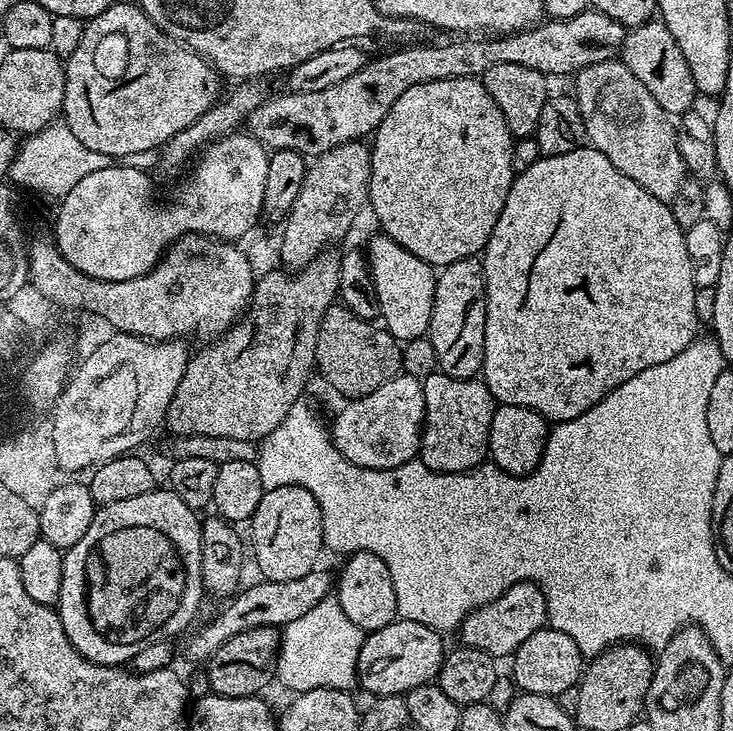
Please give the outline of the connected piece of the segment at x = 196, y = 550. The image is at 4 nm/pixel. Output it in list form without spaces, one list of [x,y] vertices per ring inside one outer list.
[[[160,486],[146,494],[138,494],[138,498],[126,498],[126,502],[110,502],[97,507],[94,522],[90,522],[90,530],[82,534],[82,539],[74,542],[74,546],[64,552],[64,569],[62,570],[62,594],[58,611],[60,621],[66,630],[66,638],[74,647],[96,664],[110,664],[113,666],[124,666],[131,662],[138,654],[138,650],[146,650],[146,646],[159,644],[161,641],[168,642],[176,636],[196,616],[200,608],[200,599],[205,599],[206,593],[202,582],[202,530],[201,517],[197,509],[186,506],[178,494],[174,494],[167,487]]]

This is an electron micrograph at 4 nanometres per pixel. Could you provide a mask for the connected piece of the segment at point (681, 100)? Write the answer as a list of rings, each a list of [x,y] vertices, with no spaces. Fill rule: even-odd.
[[[653,18],[631,29],[624,37],[624,46],[618,56],[634,74],[634,78],[638,78],[638,82],[642,82],[642,86],[654,94],[658,106],[662,106],[669,114],[693,111],[695,104],[692,103],[698,100],[698,93],[690,74],[690,66],[686,66],[686,58],[682,56],[682,50],[678,50],[674,34],[670,34],[670,30],[666,30],[659,19]]]

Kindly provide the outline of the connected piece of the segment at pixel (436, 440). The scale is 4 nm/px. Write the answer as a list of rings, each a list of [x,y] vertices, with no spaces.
[[[437,370],[423,377],[422,383],[424,431],[420,433],[420,461],[435,472],[468,472],[485,463],[490,422],[498,405],[483,379],[450,378],[450,374]]]

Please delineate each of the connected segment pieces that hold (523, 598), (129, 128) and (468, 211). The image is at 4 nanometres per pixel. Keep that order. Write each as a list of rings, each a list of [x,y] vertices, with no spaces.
[[[523,580],[510,586],[510,590],[506,590],[498,598],[494,598],[494,602],[470,613],[460,624],[458,636],[464,639],[461,641],[465,648],[477,648],[493,658],[510,658],[516,653],[518,646],[522,646],[526,638],[530,638],[530,634],[545,627],[547,622],[546,598],[542,590],[538,585]]]
[[[114,2],[102,14],[98,14],[84,25],[82,42],[78,42],[78,50],[74,54],[66,57],[64,65],[64,107],[62,109],[62,120],[68,124],[70,130],[74,132],[78,141],[89,150],[96,150],[101,154],[113,156],[115,158],[124,154],[137,153],[140,150],[150,150],[151,148],[162,149],[172,136],[179,131],[186,130],[195,120],[209,107],[217,103],[220,92],[221,77],[215,68],[212,67],[198,53],[193,52],[185,44],[181,44],[174,37],[168,36],[158,28],[135,3],[120,4]]]
[[[450,78],[449,80],[431,80],[418,86],[410,86],[394,106],[382,118],[382,122],[375,130],[374,139],[370,144],[372,154],[372,169],[368,183],[368,204],[370,212],[376,215],[380,223],[379,231],[388,236],[398,246],[410,250],[414,258],[422,258],[422,262],[431,264],[433,269],[439,270],[459,260],[471,260],[479,257],[484,251],[486,242],[494,230],[494,222],[498,222],[498,214],[502,214],[502,206],[506,206],[506,194],[510,194],[510,186],[514,179],[512,170],[512,146],[514,137],[506,126],[506,118],[502,118],[502,110],[498,110],[498,102],[490,98],[483,83],[476,78]]]

